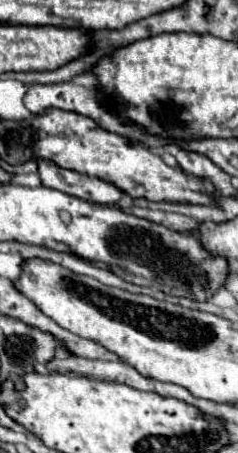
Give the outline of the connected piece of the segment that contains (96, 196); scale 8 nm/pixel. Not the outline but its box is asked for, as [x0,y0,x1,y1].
[39,161,123,207]

